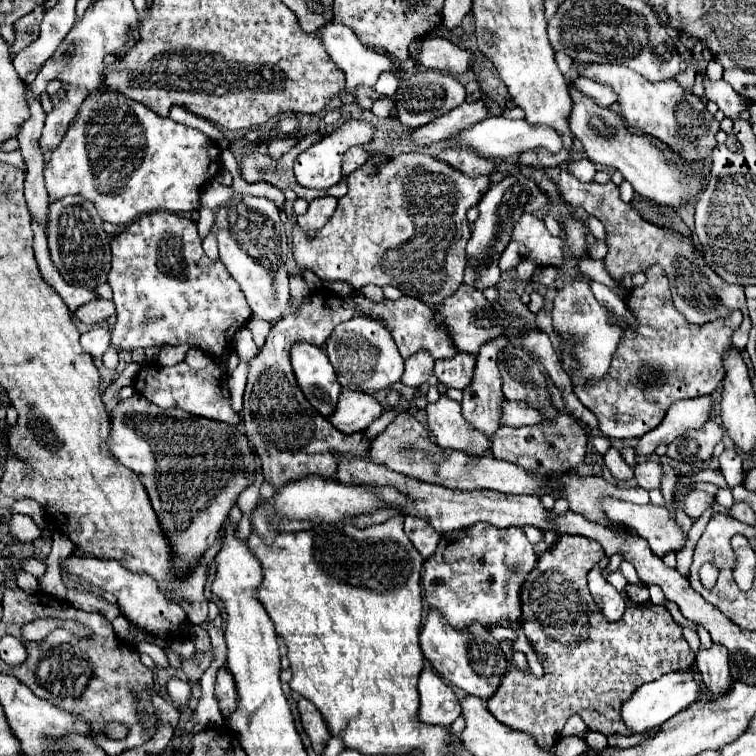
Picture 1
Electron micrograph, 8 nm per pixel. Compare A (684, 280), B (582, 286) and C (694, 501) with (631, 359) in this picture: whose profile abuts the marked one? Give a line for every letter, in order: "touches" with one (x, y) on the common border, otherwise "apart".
A: touches (673, 301)
B: touches (611, 359)
C: apart

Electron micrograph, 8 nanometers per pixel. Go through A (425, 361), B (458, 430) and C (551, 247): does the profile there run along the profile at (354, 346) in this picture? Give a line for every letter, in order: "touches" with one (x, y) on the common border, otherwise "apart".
A: touches (403, 369)
B: apart
C: apart

